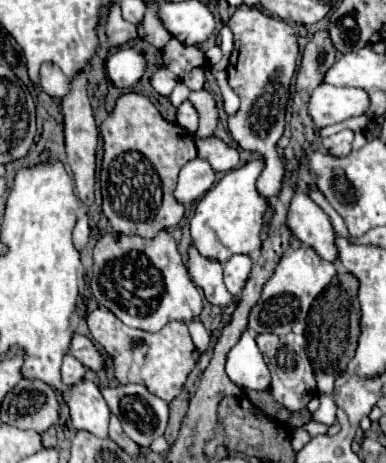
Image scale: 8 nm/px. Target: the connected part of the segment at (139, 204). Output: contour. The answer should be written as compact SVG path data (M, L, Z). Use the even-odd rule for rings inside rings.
M124 93L118 97L114 113L102 123L102 139L104 139L104 161L100 171L100 185L102 185L102 211L112 223L116 233L124 235L140 235L140 237L154 237L158 231L176 225L182 215L184 207L174 199L174 187L178 179L178 171L190 161L196 159L196 145L192 135L168 121L158 113L158 109L140 93Z

